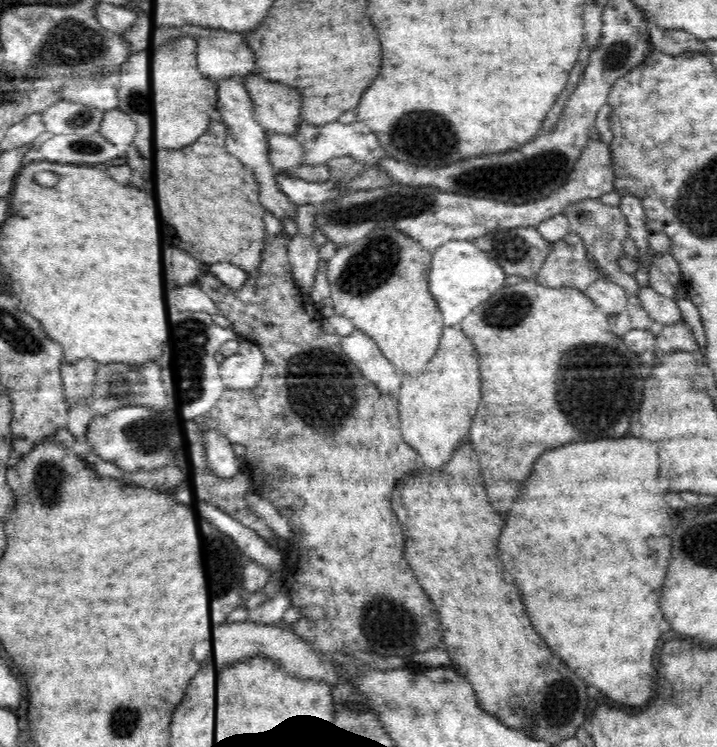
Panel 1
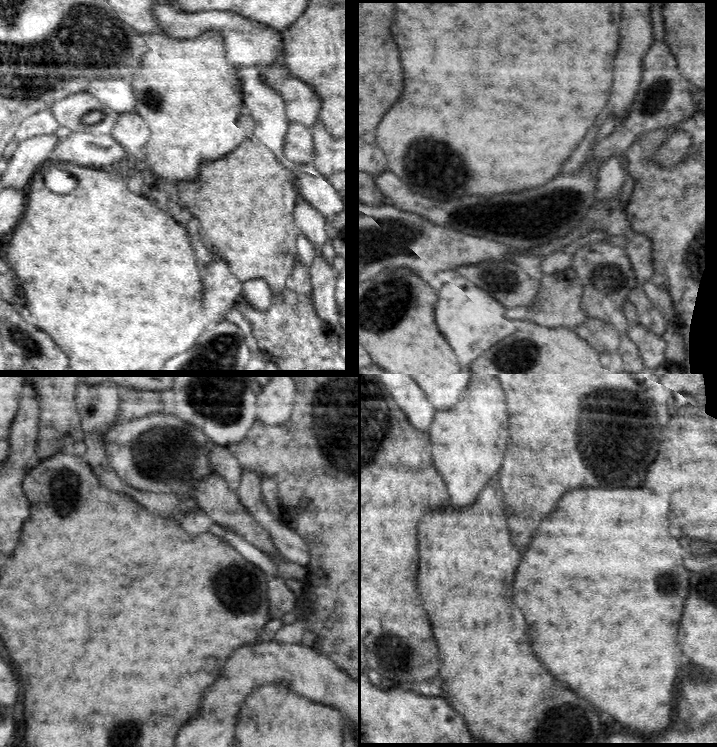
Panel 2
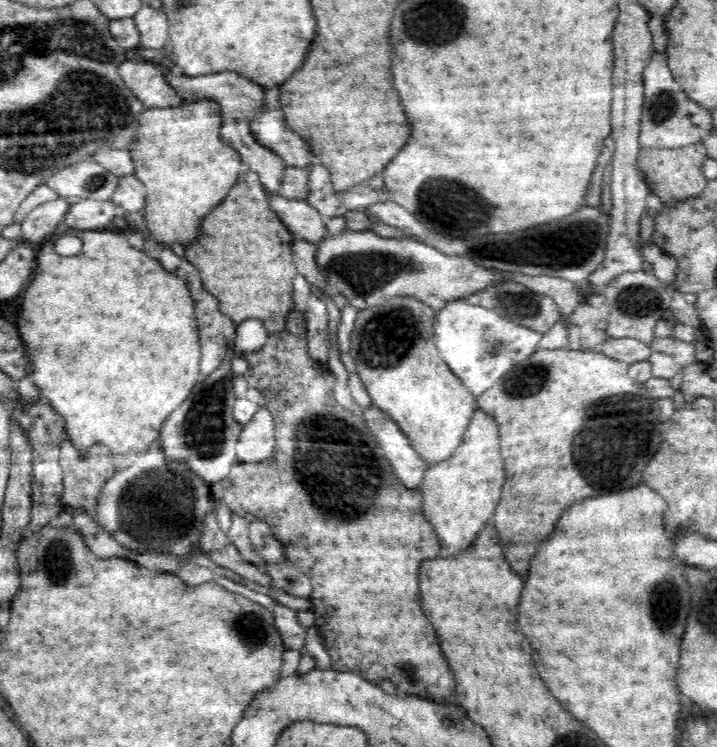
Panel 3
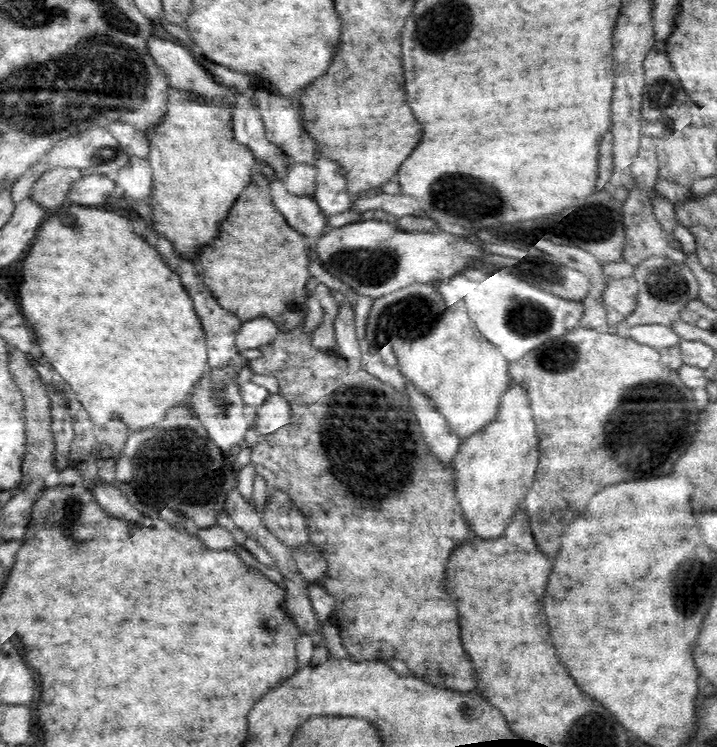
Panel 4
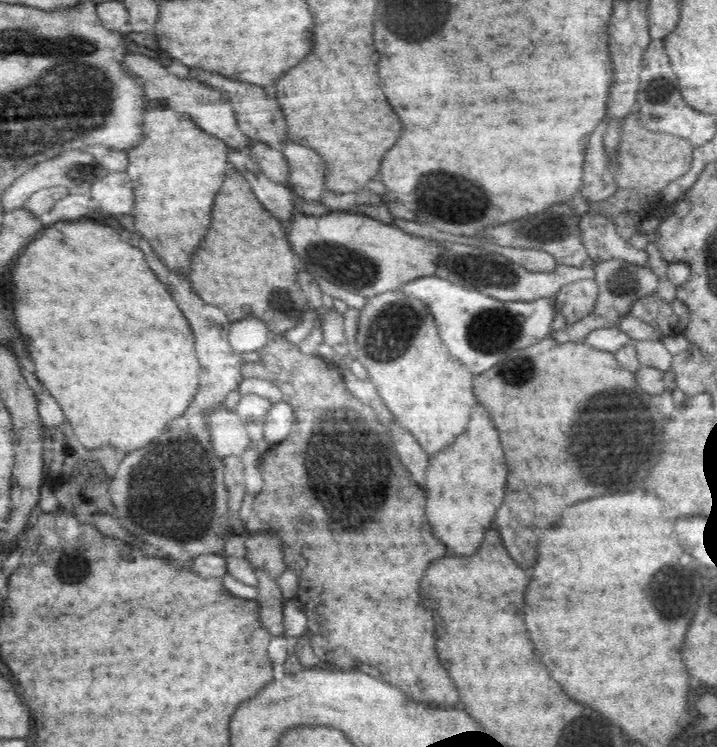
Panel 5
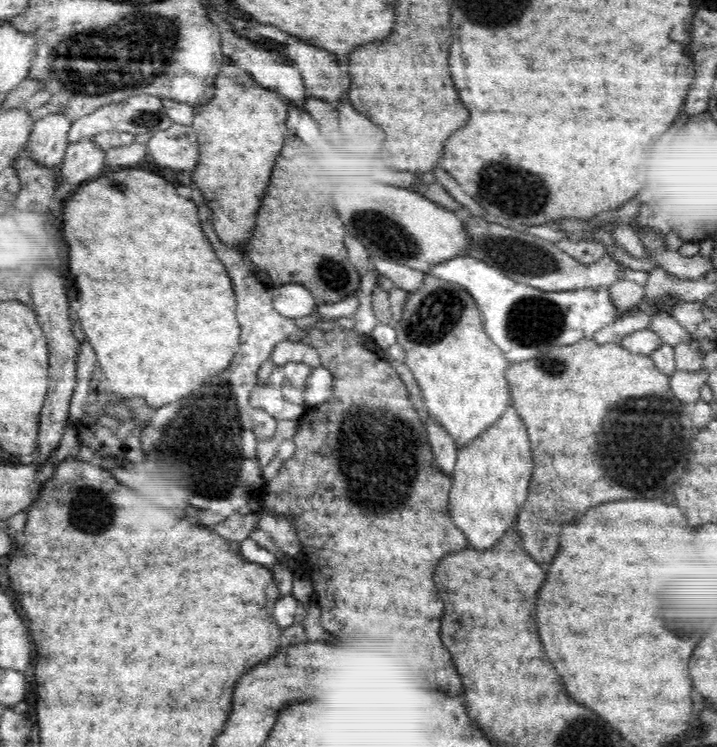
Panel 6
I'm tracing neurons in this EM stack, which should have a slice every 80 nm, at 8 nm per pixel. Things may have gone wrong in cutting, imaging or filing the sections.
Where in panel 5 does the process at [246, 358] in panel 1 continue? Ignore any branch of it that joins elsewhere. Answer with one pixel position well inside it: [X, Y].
[277, 426]

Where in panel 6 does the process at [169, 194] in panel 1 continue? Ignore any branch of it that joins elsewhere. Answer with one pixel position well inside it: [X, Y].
[299, 239]

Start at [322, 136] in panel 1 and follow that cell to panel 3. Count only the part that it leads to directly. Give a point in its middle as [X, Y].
[330, 204]

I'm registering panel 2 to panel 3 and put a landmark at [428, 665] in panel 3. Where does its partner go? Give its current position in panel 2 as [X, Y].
[413, 652]

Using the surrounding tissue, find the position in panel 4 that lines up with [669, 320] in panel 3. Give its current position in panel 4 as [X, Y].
[698, 305]

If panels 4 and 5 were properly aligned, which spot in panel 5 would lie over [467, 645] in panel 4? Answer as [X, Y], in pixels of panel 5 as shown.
[447, 656]

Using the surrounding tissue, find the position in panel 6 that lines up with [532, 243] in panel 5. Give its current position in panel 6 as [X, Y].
[583, 237]

